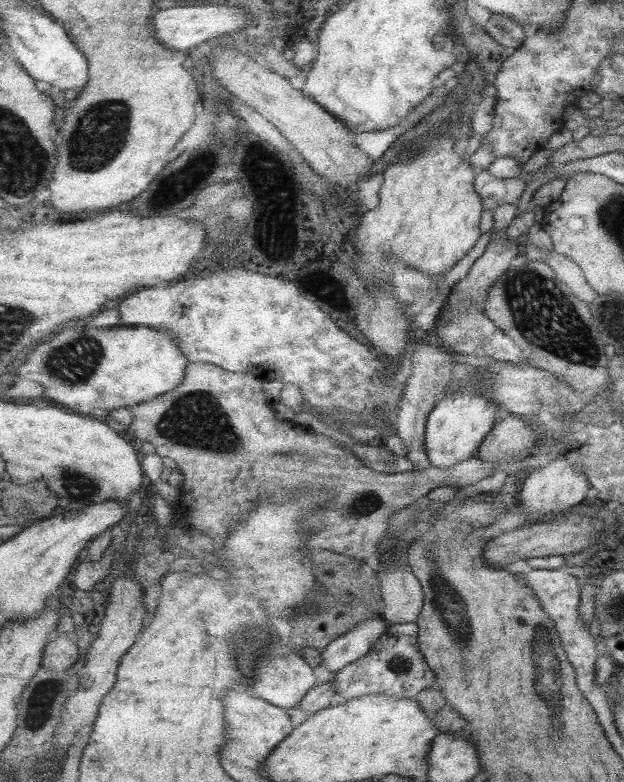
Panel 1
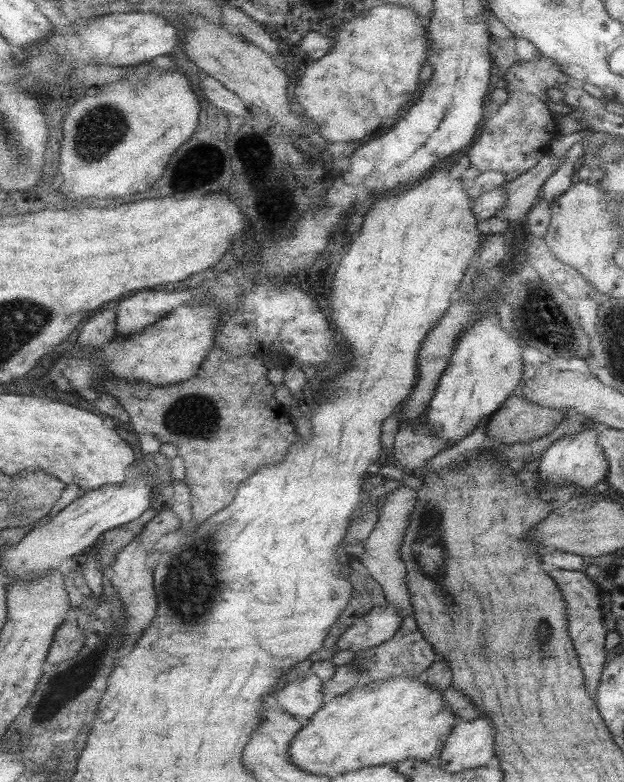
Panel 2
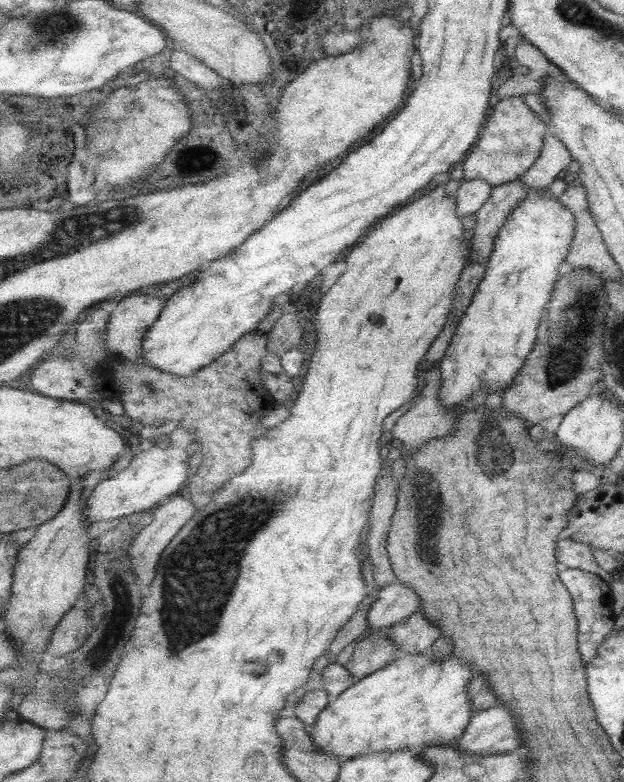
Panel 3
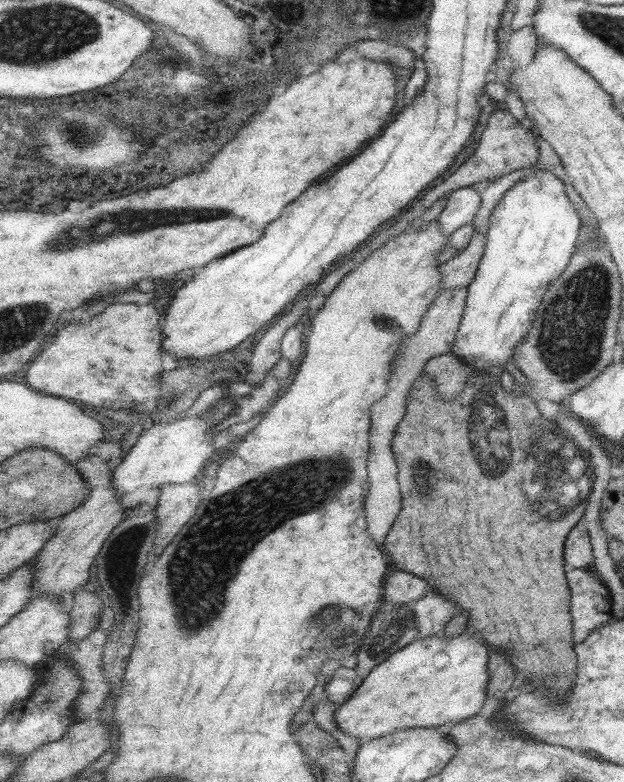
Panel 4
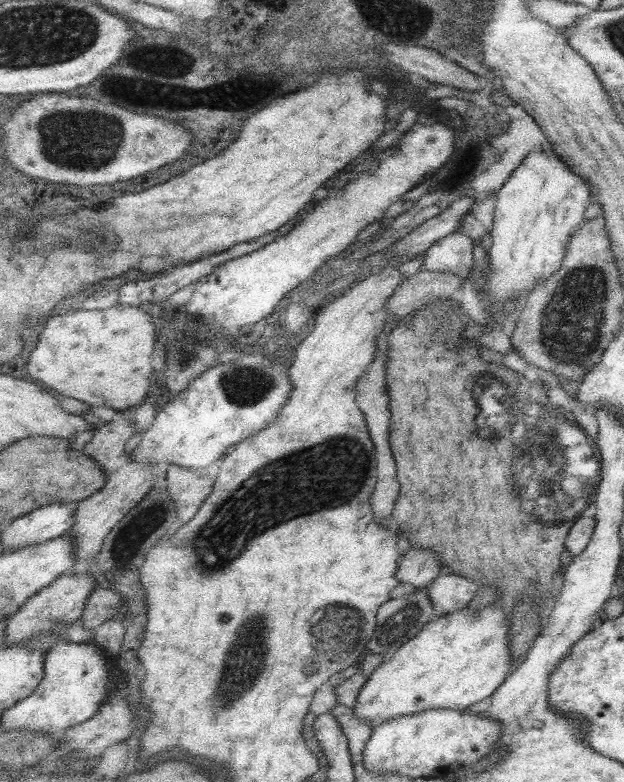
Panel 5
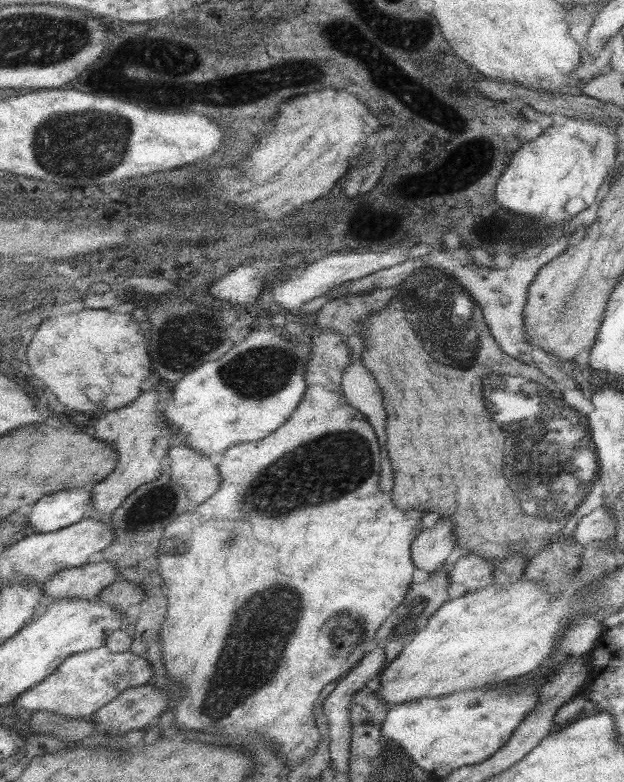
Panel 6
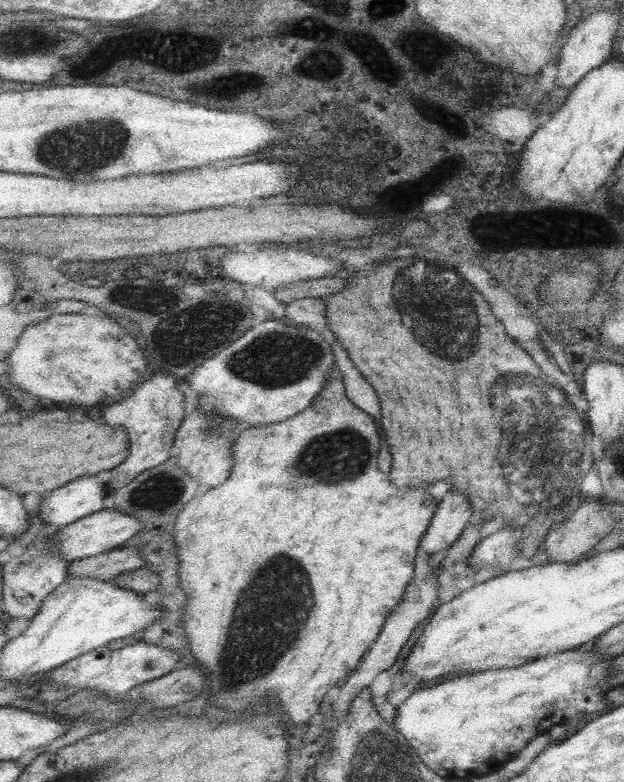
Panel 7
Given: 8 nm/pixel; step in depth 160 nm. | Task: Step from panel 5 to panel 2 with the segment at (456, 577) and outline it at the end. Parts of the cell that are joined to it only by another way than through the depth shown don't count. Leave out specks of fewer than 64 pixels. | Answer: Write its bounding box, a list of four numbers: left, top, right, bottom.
[354,616,439,682]

